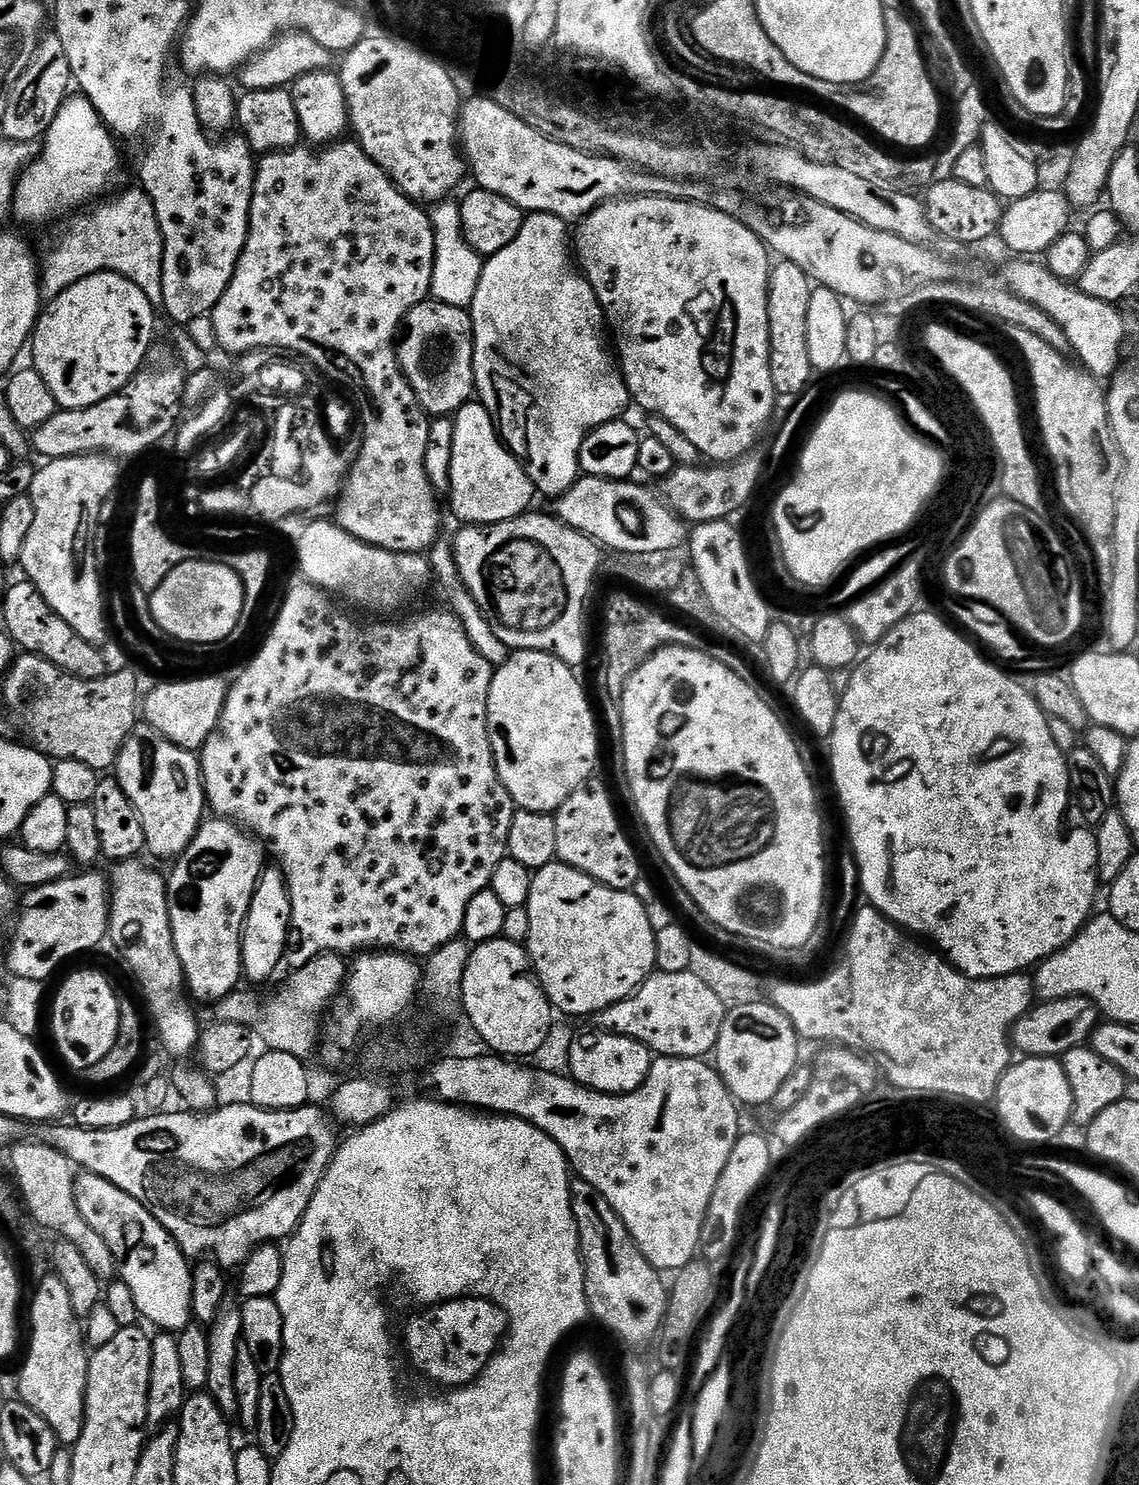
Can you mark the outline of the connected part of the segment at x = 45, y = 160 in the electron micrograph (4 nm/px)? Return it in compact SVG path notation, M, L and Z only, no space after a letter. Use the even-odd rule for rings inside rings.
M83 94L69 95L42 138L36 159L25 168L16 184L16 198L12 202L15 219L44 224L99 201L115 182L115 172L120 168L120 148L116 144L119 144L117 137L108 131L89 100Z

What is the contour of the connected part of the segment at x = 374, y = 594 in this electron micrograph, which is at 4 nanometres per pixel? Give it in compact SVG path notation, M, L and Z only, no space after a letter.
M328 520L314 521L296 544L296 556L307 583L323 588L329 594L341 592L356 604L381 604L384 608L392 608L430 580L430 569L423 555L387 552L364 544L346 534L339 524Z

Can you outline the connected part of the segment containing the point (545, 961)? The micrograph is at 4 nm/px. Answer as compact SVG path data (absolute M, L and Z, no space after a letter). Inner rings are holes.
M553 862L545 868L535 869L526 907L530 914L530 934L526 945L530 967L557 1013L595 1017L597 1012L632 995L653 975L656 968L656 928L648 917L649 905L639 901L631 890L614 890L570 866Z

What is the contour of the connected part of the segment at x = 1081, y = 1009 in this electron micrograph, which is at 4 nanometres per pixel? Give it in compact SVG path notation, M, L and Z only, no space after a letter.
M1085 996L1046 1000L1029 1008L1026 1015L1015 1024L1010 1033L1010 1043L1017 1053L1025 1057L1063 1058L1072 1048L1087 1045L1101 1020L1100 1009L1094 1001L1088 1000Z

